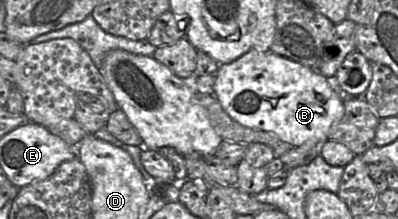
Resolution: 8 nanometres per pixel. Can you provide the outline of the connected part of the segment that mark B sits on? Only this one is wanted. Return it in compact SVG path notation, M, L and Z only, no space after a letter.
M251 48L233 62L220 64L215 78L214 96L230 117L244 126L273 132L293 146L325 143L331 126L345 112L343 99L330 86L327 77L271 50L262 52Z

